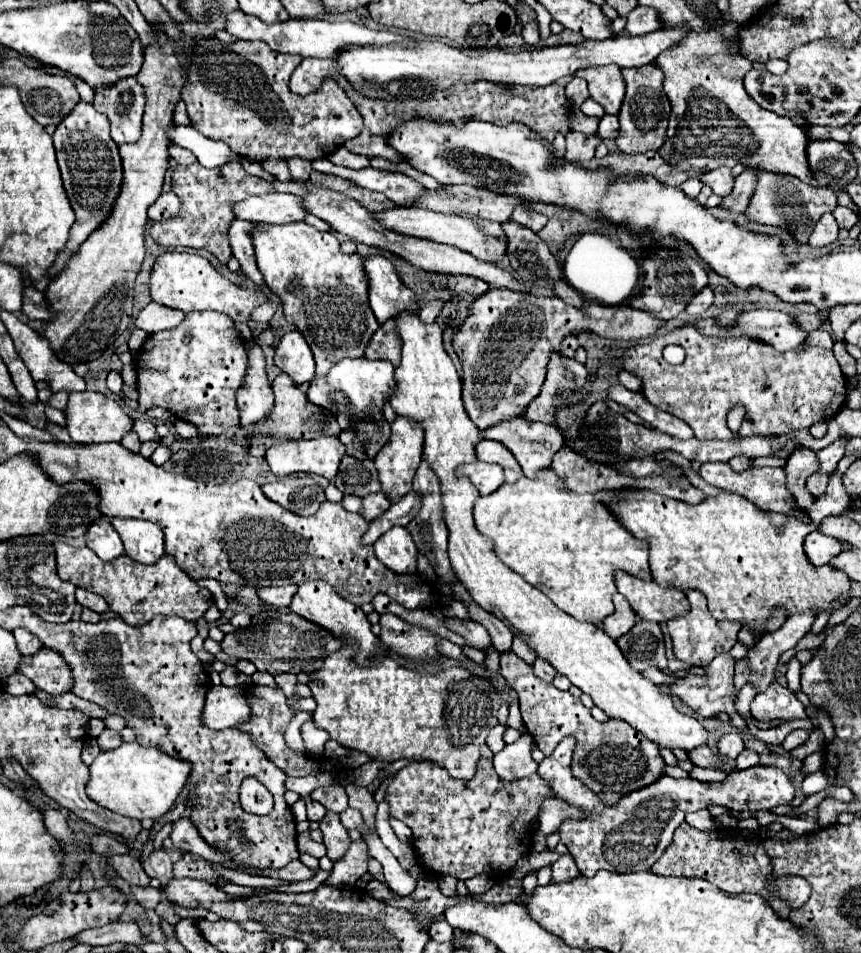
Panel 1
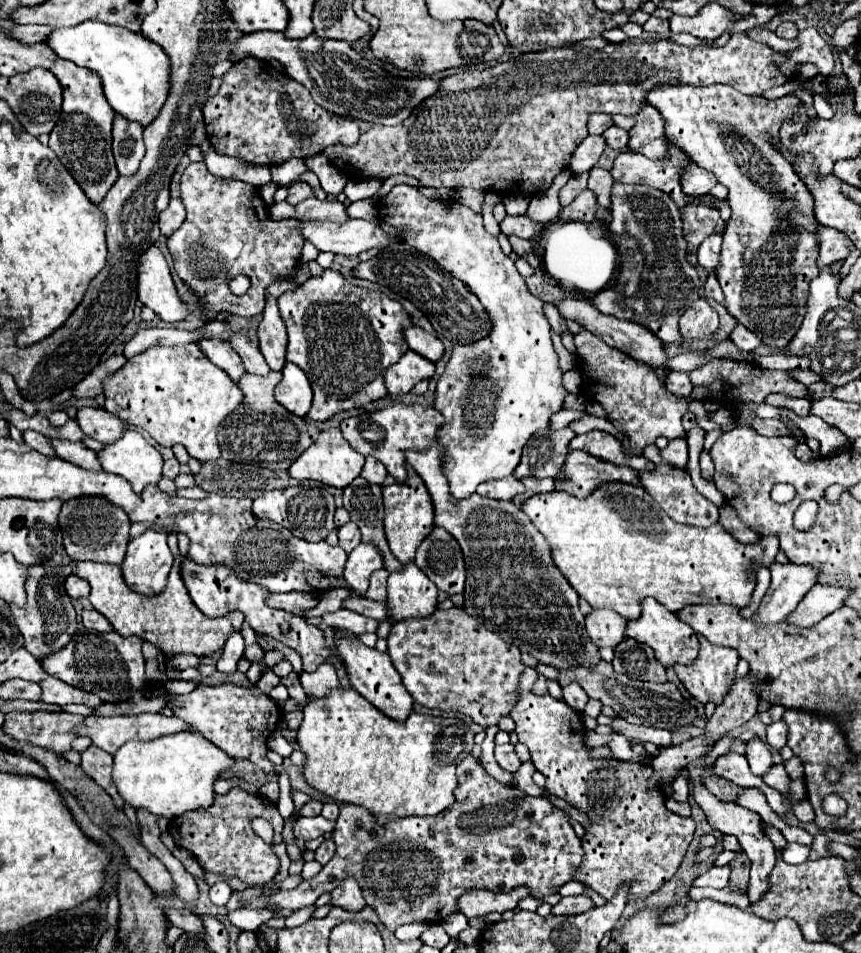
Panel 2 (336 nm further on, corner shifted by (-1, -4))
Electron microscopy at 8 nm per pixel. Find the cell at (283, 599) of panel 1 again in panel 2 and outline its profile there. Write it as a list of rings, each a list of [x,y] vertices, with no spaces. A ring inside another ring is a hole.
[[[338,610],[338,612],[332,612],[332,614],[324,614],[322,616],[324,622],[332,628],[344,628],[344,630],[350,630],[354,632],[356,636],[364,634],[364,632],[376,632],[378,626],[380,626],[380,620],[374,620],[374,618],[366,618],[366,616],[360,616],[356,612],[350,612],[350,610]]]

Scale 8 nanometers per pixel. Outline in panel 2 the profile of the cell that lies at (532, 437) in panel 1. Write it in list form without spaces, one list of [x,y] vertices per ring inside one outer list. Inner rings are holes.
[[[570,452],[564,464],[566,480],[556,480],[556,490],[562,488],[576,498],[590,496],[604,482],[626,482],[640,484],[640,474],[628,466],[616,466],[606,460],[594,458],[586,452]]]

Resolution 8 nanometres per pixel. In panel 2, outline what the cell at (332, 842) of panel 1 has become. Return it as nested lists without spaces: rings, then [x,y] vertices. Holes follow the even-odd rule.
[[[352,878],[344,880],[336,890],[332,890],[330,896],[332,896],[332,900],[330,900],[332,906],[338,906],[338,908],[344,908],[350,912],[360,912],[366,906],[360,886],[356,886],[356,880],[352,880]]]

